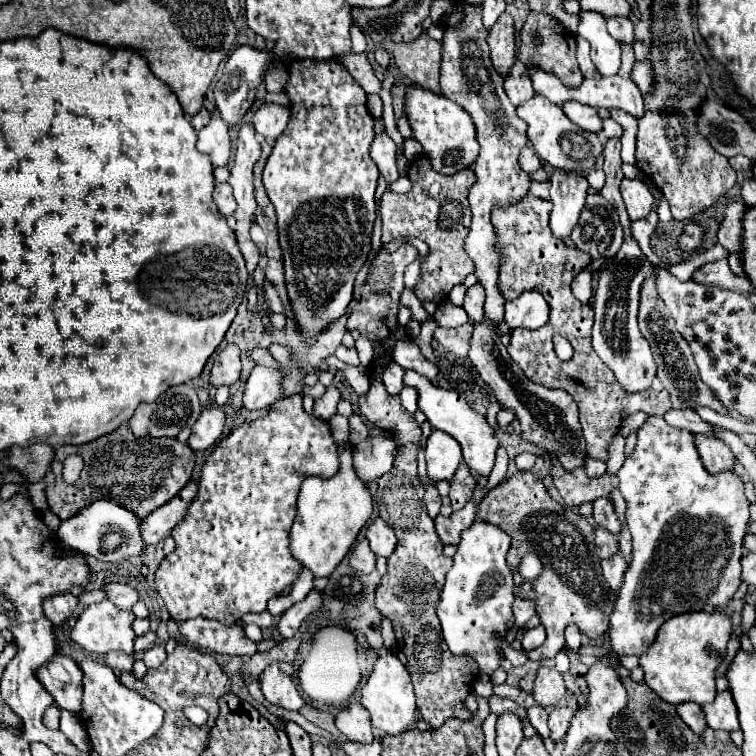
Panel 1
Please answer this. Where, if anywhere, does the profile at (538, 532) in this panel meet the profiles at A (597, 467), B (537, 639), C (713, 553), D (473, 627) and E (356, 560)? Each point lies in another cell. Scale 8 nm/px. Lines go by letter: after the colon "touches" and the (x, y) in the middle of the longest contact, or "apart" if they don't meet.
A: apart
B: touches (542, 642)
C: touches (611, 614)
D: touches (502, 529)
E: apart

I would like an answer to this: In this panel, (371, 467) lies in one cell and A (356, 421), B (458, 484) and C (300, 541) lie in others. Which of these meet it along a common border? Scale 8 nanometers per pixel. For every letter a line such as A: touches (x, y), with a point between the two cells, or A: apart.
A: touches (361, 441)
B: apart
C: touches (354, 468)

